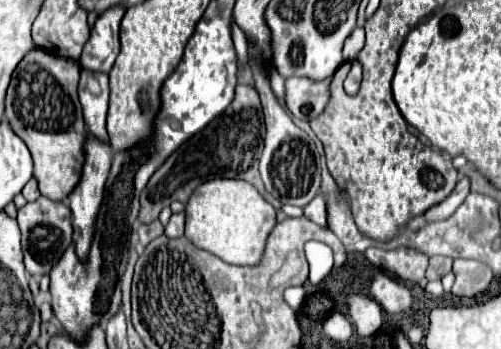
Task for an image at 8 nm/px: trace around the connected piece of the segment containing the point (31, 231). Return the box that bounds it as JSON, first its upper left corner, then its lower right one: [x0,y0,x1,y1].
[18,196,72,276]

